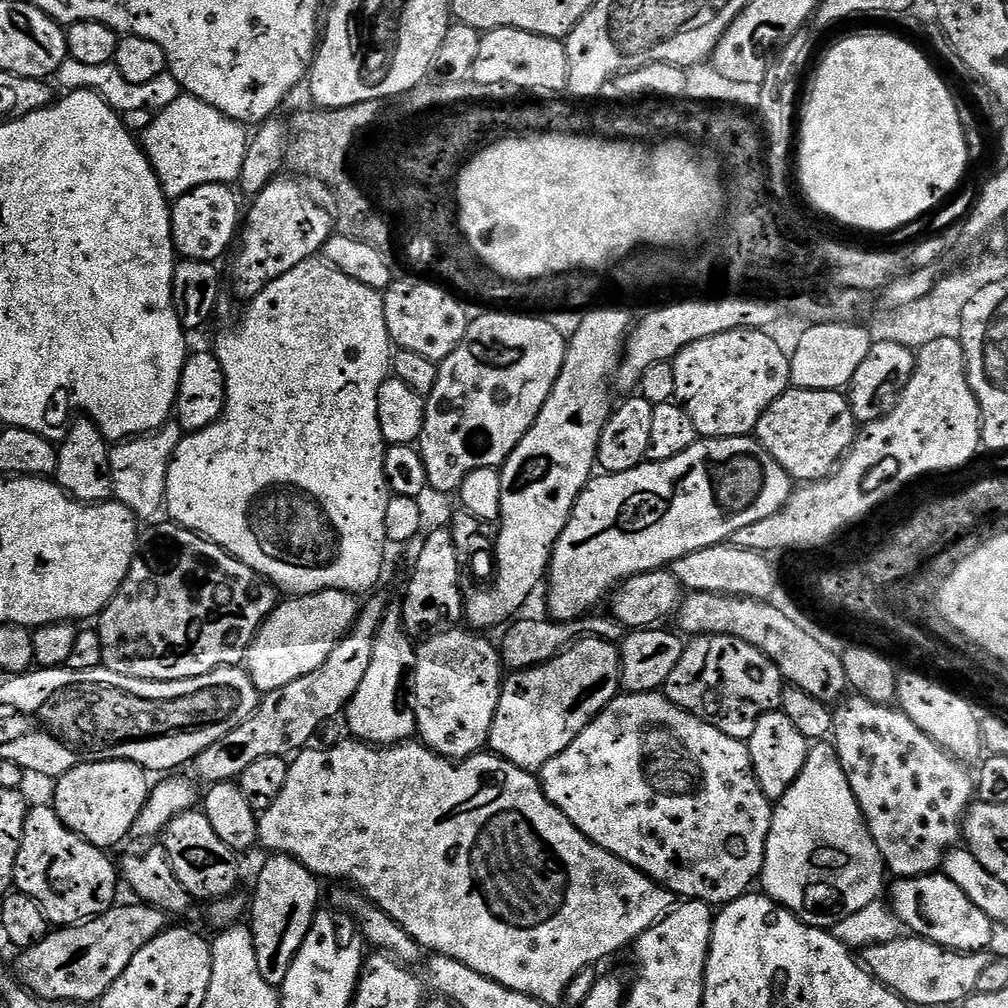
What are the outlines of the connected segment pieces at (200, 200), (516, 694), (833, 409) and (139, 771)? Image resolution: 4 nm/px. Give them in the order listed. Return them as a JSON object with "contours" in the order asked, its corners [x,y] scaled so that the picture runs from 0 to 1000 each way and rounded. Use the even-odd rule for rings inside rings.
{"contours":[[[[225,183],[200,184],[173,198],[171,235],[176,255],[214,260],[226,245],[231,245],[240,222],[240,206],[238,210],[238,202],[234,199],[235,191],[230,191],[229,188]]],[[[584,630],[575,633],[560,644],[556,650],[541,659],[531,659],[529,663],[512,665],[501,674],[494,692],[494,704],[490,708],[490,716],[486,720],[483,741],[502,756],[514,760],[518,764],[532,768],[546,756],[577,724],[593,709],[607,694],[610,694],[617,683],[615,669],[615,644],[603,635],[594,635]]],[[[783,384],[750,420],[749,436],[790,478],[816,476],[825,471],[851,432],[851,419],[836,388],[813,389]]],[[[102,754],[70,762],[65,768],[59,770],[55,778],[56,787],[53,788],[50,798],[55,802],[61,815],[94,841],[111,843],[114,837],[119,837],[127,828],[132,828],[137,808],[141,808],[141,800],[145,800],[147,795],[149,770],[141,759],[128,754]]]]}

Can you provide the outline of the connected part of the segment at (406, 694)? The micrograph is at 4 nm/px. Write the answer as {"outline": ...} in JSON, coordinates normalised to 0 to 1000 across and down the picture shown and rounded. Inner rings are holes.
{"outline":[[[382,602],[363,673],[359,673],[359,681],[355,681],[351,692],[339,707],[346,731],[370,740],[388,740],[408,735],[414,729],[413,699],[407,689],[407,672],[413,666],[413,645],[410,632],[401,623],[396,602]]]}

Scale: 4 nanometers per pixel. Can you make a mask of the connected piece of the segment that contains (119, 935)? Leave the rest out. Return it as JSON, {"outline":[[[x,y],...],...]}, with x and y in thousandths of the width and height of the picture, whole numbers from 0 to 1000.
{"outline":[[[120,896],[92,913],[68,917],[49,924],[42,935],[23,941],[14,954],[14,964],[21,977],[44,994],[61,992],[63,996],[94,997],[117,974],[121,962],[129,958],[133,946],[168,920],[167,906],[148,897]]]}

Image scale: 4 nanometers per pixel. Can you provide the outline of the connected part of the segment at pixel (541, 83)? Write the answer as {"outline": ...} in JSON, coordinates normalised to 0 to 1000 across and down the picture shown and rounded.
{"outline":[[[492,28],[489,32],[477,35],[474,46],[474,59],[470,62],[467,78],[482,85],[506,85],[520,91],[560,91],[563,85],[563,55],[560,49],[561,41],[550,36],[535,36],[513,28]]]}

